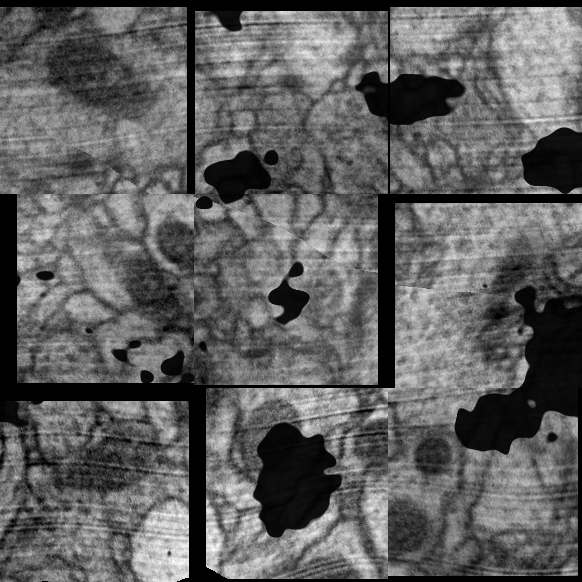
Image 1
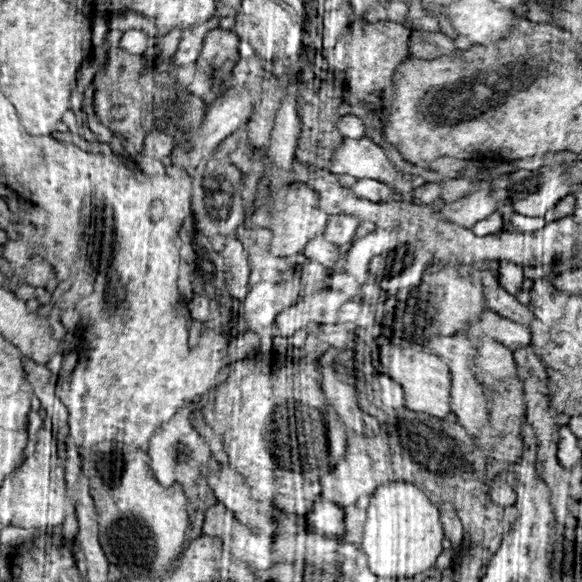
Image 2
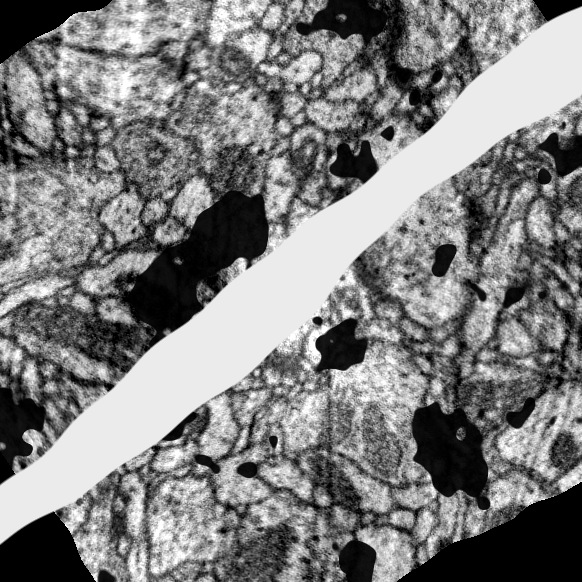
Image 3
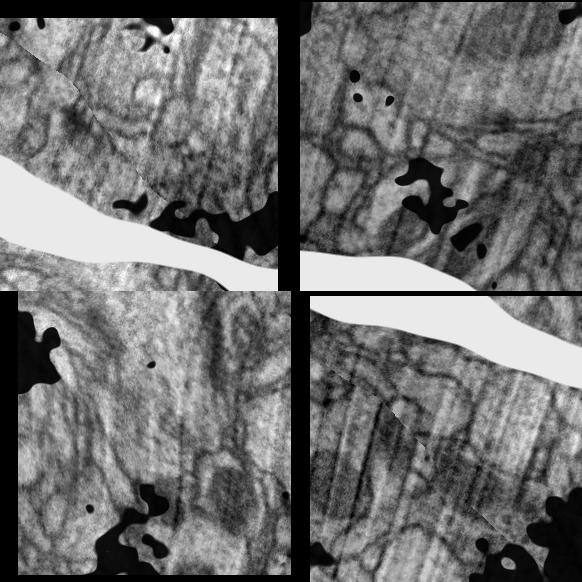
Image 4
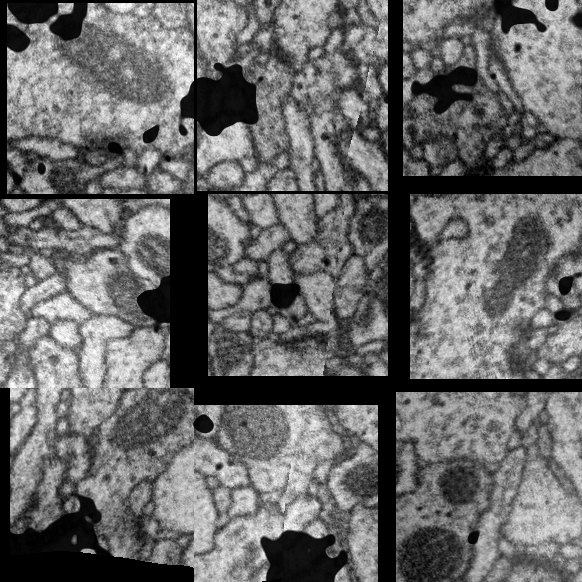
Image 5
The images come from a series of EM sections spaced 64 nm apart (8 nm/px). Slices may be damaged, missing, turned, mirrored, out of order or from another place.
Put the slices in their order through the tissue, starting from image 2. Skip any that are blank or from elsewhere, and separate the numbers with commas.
2, 5, 1, 4, 3

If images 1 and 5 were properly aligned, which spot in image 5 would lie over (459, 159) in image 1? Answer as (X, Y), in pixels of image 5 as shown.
(457, 149)

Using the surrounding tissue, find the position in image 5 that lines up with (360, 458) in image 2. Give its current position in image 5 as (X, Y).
(208, 446)

